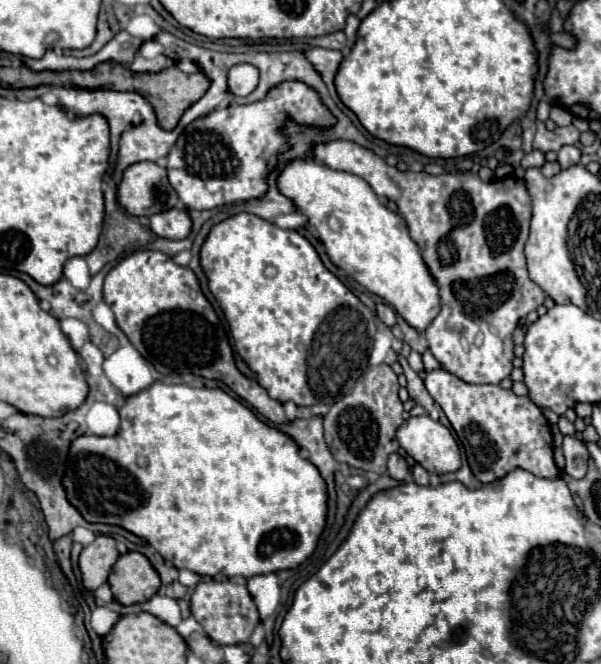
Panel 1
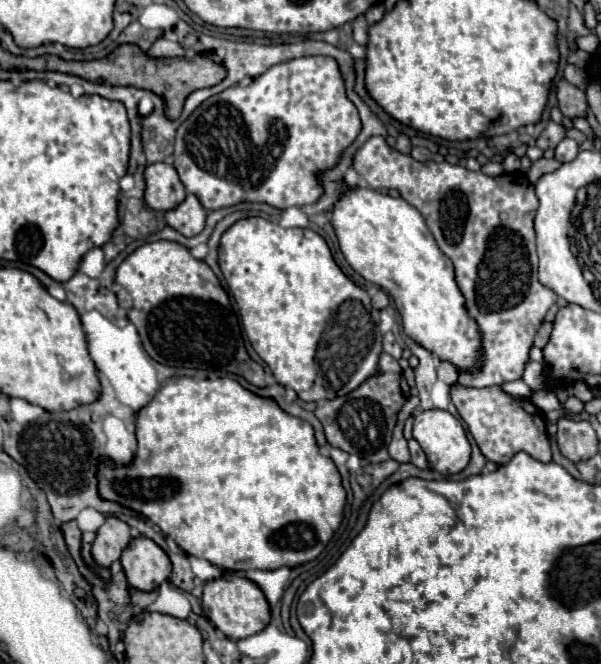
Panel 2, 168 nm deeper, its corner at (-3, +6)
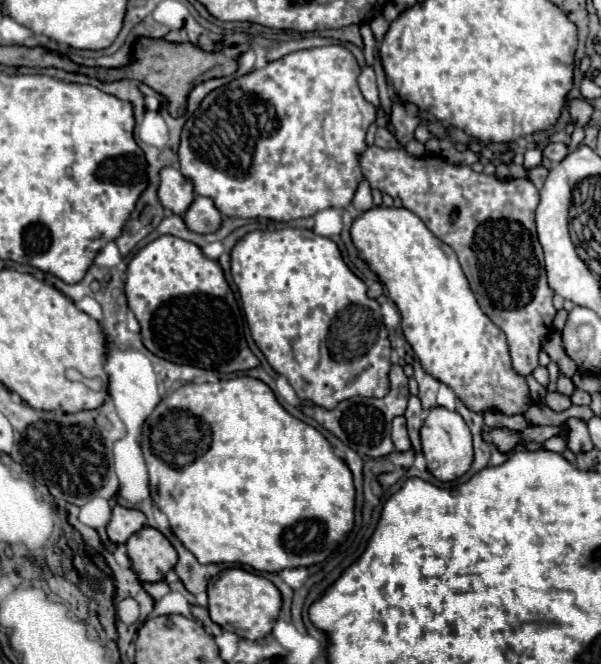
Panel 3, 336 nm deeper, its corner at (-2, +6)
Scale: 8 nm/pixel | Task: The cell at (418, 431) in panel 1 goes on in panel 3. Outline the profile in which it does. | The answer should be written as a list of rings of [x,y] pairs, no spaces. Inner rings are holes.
[[[432,408],[422,424],[420,430],[420,438],[422,438],[422,454],[428,462],[428,472],[442,482],[450,482],[460,478],[462,474],[468,472],[474,452],[472,452],[472,434],[466,426],[466,422],[462,420],[462,416],[458,412],[450,412],[446,408]]]

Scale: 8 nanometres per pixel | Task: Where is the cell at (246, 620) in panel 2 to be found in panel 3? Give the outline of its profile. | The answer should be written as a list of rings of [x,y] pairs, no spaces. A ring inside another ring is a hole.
[[[228,568],[214,576],[208,584],[208,610],[210,618],[224,630],[232,630],[244,640],[258,642],[264,640],[274,626],[274,620],[282,608],[280,590],[266,578],[248,572],[244,568]]]

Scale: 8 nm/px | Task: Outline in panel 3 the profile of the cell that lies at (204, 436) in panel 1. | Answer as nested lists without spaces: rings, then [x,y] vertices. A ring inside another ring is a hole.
[[[240,376],[230,380],[220,380],[214,384],[184,384],[170,396],[162,398],[160,404],[154,408],[154,412],[148,416],[142,432],[142,454],[148,464],[148,476],[150,476],[150,496],[152,502],[168,516],[168,522],[174,530],[174,534],[182,540],[182,544],[200,560],[200,564],[212,564],[212,562],[236,562],[252,566],[258,572],[280,572],[286,568],[298,568],[298,566],[312,566],[322,560],[326,560],[350,534],[354,528],[354,500],[356,500],[356,488],[352,480],[352,472],[346,466],[342,458],[334,454],[334,448],[330,442],[310,424],[294,418],[288,414],[280,402],[276,400],[274,392],[256,378]]]

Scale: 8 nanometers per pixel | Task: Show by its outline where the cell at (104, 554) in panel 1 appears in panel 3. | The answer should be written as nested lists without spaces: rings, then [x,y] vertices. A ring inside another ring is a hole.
[[[114,506],[112,510],[112,520],[108,524],[108,536],[112,542],[126,542],[136,530],[140,530],[146,524],[146,516],[140,510],[134,508],[124,508],[124,506]]]

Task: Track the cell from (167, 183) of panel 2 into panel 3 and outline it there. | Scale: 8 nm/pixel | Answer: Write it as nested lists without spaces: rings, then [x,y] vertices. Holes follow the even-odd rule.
[[[164,168],[160,172],[160,178],[162,182],[158,188],[158,198],[162,206],[182,216],[190,208],[192,200],[196,198],[194,184],[188,178],[180,176],[180,170],[176,168]]]

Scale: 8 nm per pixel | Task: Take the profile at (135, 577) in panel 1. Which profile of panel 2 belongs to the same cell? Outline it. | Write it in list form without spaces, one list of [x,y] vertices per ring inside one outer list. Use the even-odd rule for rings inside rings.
[[[133,538],[121,554],[121,566],[131,588],[141,592],[157,590],[171,574],[167,554],[149,538]]]

